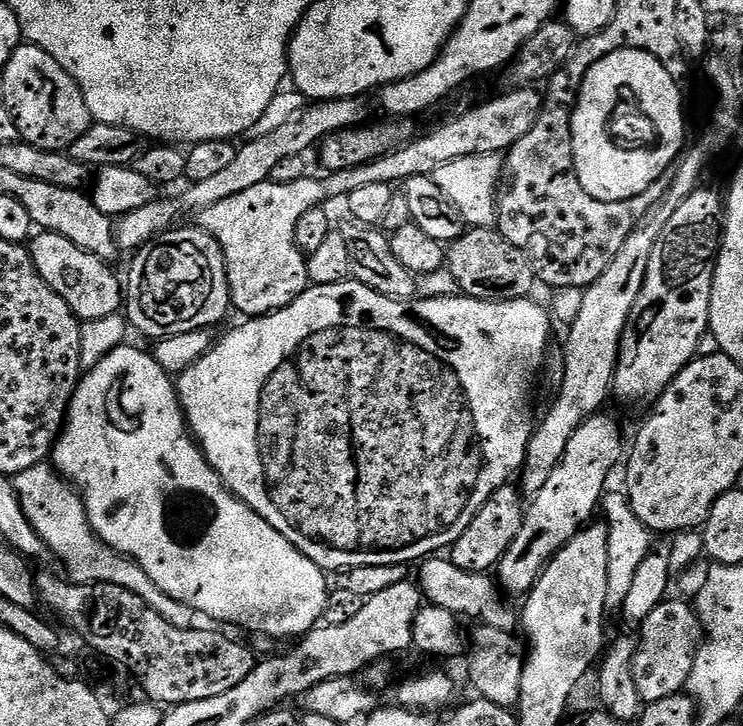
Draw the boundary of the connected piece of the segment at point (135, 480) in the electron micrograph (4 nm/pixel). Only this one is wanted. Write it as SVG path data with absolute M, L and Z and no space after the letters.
M121 346L114 349L98 366L83 373L72 401L68 403L68 414L62 425L60 439L54 449L54 467L65 480L71 482L84 497L84 509L93 532L103 544L108 544L114 551L134 561L146 574L150 574L150 582L158 586L170 598L190 606L201 617L209 616L212 620L221 620L224 624L241 624L248 632L261 632L264 636L273 636L276 640L288 640L291 636L303 638L323 621L330 580L325 569L320 568L306 554L302 554L266 518L262 518L250 505L244 504L236 495L224 487L220 475L208 464L207 458L200 450L188 426L184 415L184 407L180 404L180 396L176 392L173 377L162 366L158 366L155 355L151 351L143 352L140 348Z

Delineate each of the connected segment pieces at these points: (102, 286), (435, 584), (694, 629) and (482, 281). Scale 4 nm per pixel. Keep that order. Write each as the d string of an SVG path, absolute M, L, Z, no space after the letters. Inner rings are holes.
M37 231L30 240L30 251L32 261L42 274L42 278L48 285L59 294L60 297L70 306L70 310L79 316L81 321L93 320L94 318L106 318L107 316L117 315L122 308L122 284L116 281L116 276L111 272L109 265L105 261L99 260L92 252L82 250L74 246L66 238L62 238L56 232Z
M440 554L433 555L419 565L421 568L418 587L423 599L431 607L450 610L458 618L469 616L472 622L489 624L495 628L512 630L517 627L517 609L514 610L510 605L504 604L503 598L505 599L505 597L502 595L497 581L491 575L470 570L458 570L458 566L454 566L451 559L444 557L443 560L442 557L443 555Z
M665 599L663 604L659 604L638 628L640 640L638 636L638 651L632 669L644 704L679 696L687 689L690 670L696 665L696 654L702 643L702 625L695 607L683 599L672 599Z
M469 227L446 248L446 266L454 274L461 293L476 300L522 300L533 295L536 269L529 256L495 227Z

